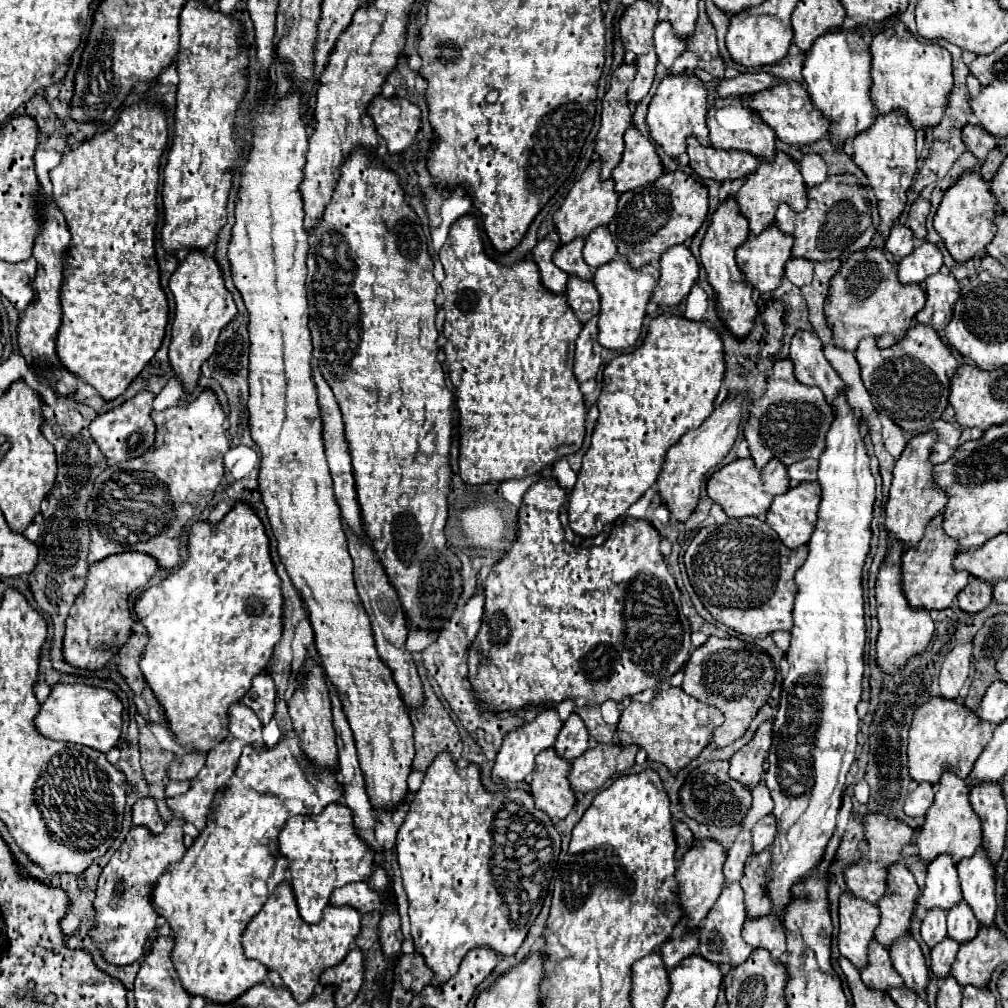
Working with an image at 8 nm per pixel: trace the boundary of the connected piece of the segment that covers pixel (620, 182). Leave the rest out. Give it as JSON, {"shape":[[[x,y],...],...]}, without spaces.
{"shape":[[[628,128],[624,134],[626,150],[622,162],[614,168],[612,180],[616,182],[616,192],[626,192],[648,184],[664,174],[662,160],[656,152],[656,144],[648,140],[638,128]]]}

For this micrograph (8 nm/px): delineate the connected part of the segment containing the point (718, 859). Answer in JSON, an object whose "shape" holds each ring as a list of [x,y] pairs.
{"shape":[[[712,838],[698,840],[682,858],[682,864],[678,866],[678,882],[680,882],[680,904],[686,912],[688,926],[698,926],[706,914],[712,910],[712,904],[716,904],[726,876],[724,876],[724,862],[726,862],[726,848]]]}

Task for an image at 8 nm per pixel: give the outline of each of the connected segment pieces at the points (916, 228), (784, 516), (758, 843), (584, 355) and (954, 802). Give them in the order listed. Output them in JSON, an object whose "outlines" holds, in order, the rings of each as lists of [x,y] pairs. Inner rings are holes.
{"outlines":[[[[918,198],[910,206],[910,212],[908,212],[908,226],[914,232],[914,236],[920,240],[926,238],[926,216],[928,216],[928,212],[930,212],[930,202],[922,200],[922,198]]],[[[802,482],[774,498],[766,514],[766,522],[772,530],[776,530],[788,548],[798,548],[802,544],[808,544],[814,532],[818,504],[820,484]]],[[[768,814],[764,816],[762,820],[758,820],[752,828],[752,844],[754,844],[754,854],[762,852],[764,848],[770,848],[772,846],[772,840],[776,838],[776,818],[774,814]]],[[[598,316],[588,320],[576,340],[576,362],[574,362],[574,374],[578,382],[584,382],[592,378],[598,368],[602,366],[602,346],[594,340],[598,332]]],[[[946,770],[940,778],[940,788],[936,792],[934,804],[926,814],[922,832],[916,838],[918,854],[924,862],[932,862],[938,854],[950,852],[958,864],[964,856],[972,856],[980,844],[982,844],[982,824],[970,804],[970,786],[966,784],[966,780]]]]}

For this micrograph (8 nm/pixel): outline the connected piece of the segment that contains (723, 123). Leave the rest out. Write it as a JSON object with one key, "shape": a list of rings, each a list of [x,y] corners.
{"shape":[[[716,98],[708,110],[708,128],[710,128],[710,142],[714,148],[746,150],[764,158],[772,158],[776,154],[776,146],[774,146],[776,132],[768,124],[764,124],[760,114],[756,114],[748,106],[738,104],[736,108],[724,108],[720,106],[720,98]]]}

